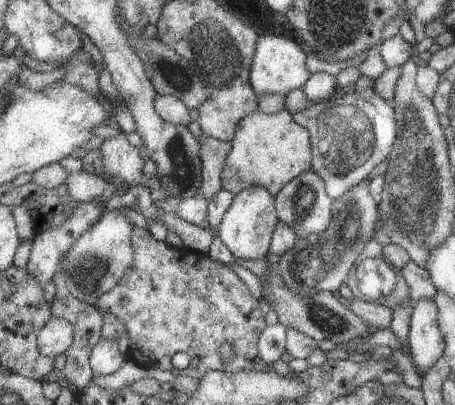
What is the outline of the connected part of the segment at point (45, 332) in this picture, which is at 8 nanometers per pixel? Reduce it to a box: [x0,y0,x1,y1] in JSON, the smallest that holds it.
[37,316,73,357]

